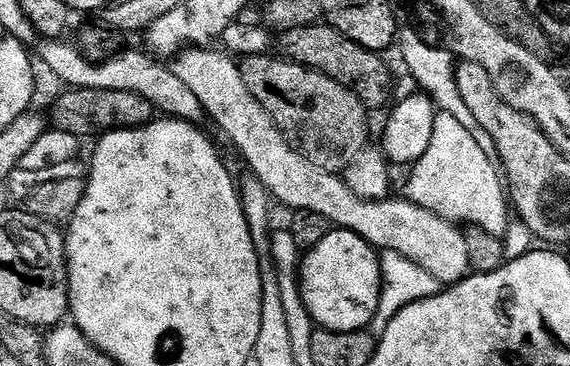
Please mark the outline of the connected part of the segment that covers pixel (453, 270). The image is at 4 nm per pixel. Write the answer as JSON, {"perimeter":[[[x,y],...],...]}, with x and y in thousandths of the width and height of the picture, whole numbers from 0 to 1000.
{"perimeter":[[[451,265],[437,270],[437,320],[444,325],[444,342],[405,342],[398,336],[398,347],[389,366],[396,377],[405,377],[405,391],[433,432],[435,459],[444,467],[460,500],[468,511],[474,536],[488,544],[500,560],[511,566],[509,574],[542,574],[556,585],[567,587],[579,604],[579,612],[591,617],[596,628],[626,634],[630,645],[644,656],[644,661],[663,683],[693,683],[705,697],[723,708],[732,724],[742,730],[749,743],[768,754],[770,770],[777,779],[796,779],[821,749],[823,732],[828,727],[830,686],[819,664],[818,648],[804,628],[800,612],[781,601],[767,585],[749,577],[746,568],[723,555],[716,544],[693,544],[695,538],[681,538],[668,546],[635,544],[611,503],[604,486],[593,475],[577,473],[561,454],[556,454],[546,434],[533,426],[518,434],[519,404],[500,377],[495,358],[484,347],[475,328],[474,309],[454,287]]]}

